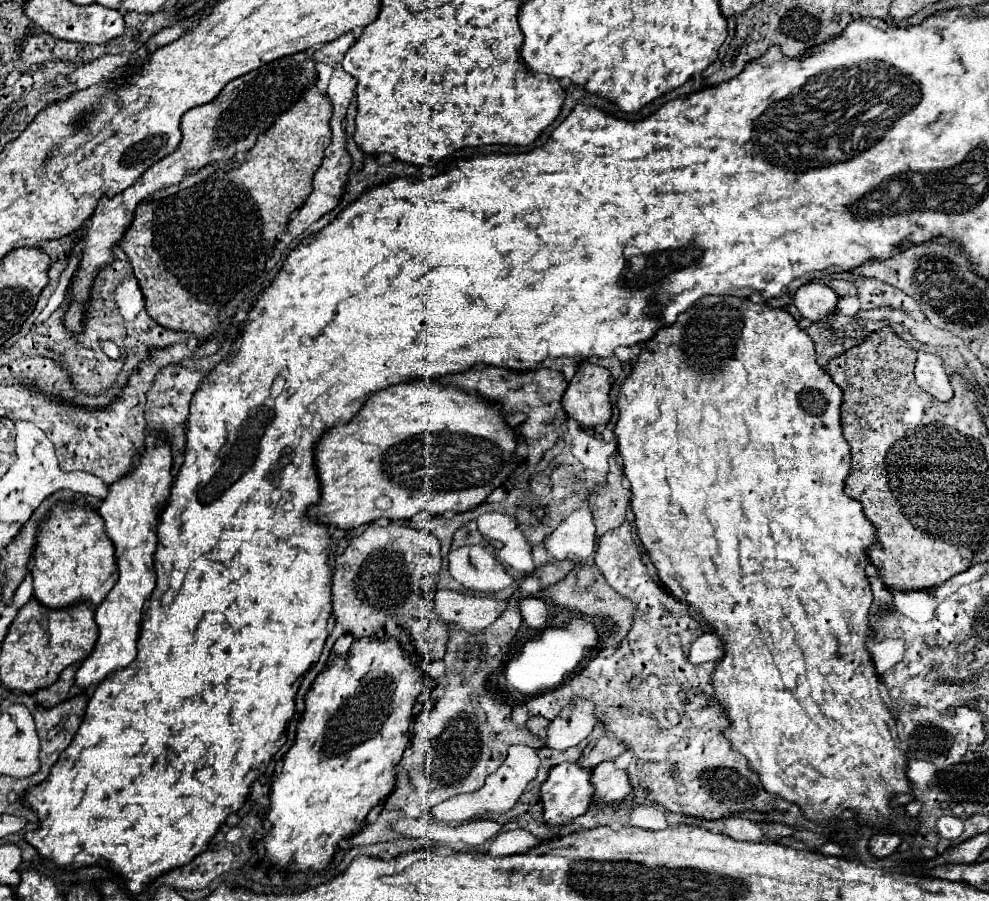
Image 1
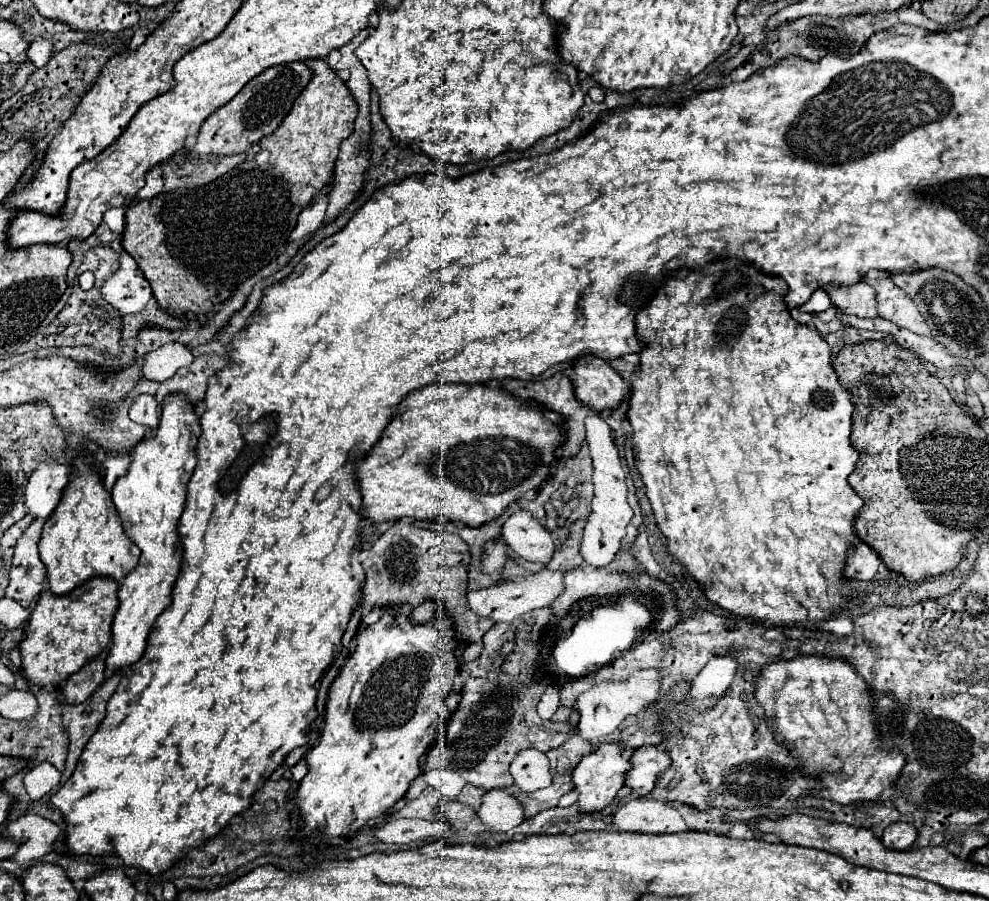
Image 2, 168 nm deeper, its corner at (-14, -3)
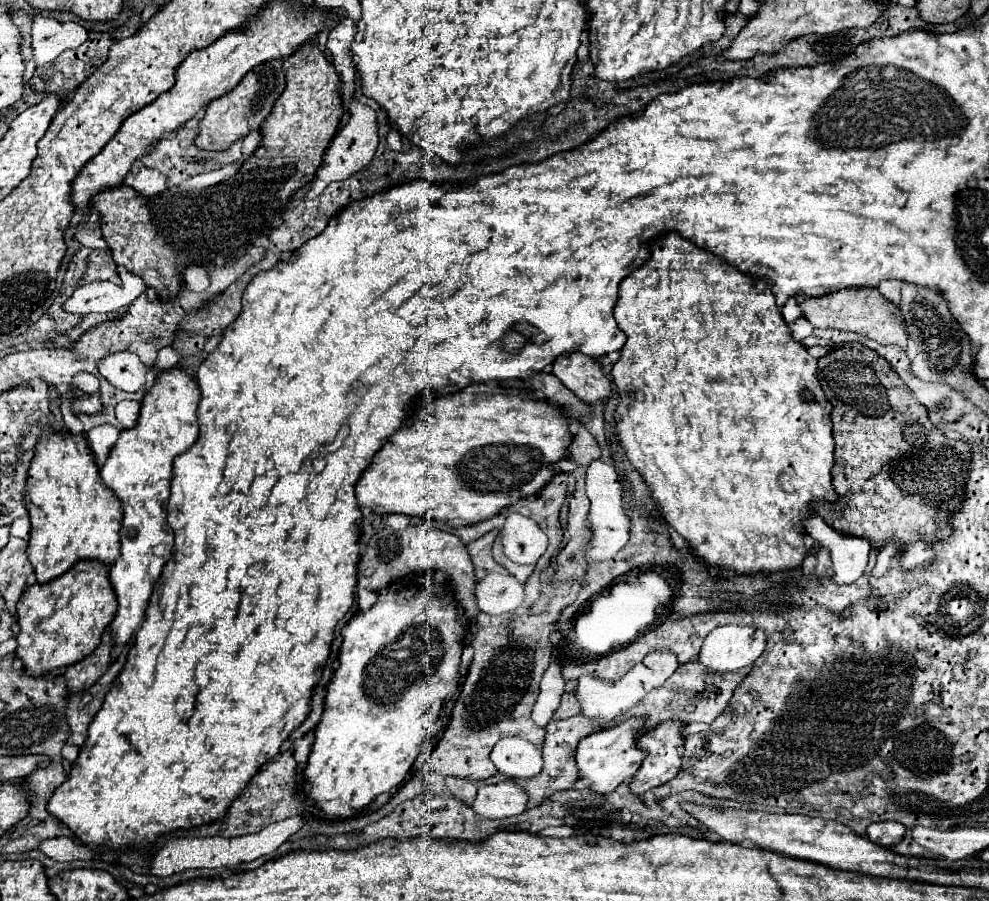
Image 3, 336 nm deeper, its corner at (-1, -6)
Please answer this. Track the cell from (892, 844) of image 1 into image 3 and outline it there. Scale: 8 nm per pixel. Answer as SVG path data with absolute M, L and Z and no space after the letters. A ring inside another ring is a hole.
M875 822L867 828L867 838L879 846L891 848L905 836L905 826L899 822Z

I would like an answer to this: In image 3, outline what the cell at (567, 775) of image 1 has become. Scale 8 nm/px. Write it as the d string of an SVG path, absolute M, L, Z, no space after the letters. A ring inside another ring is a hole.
M635 716L635 718L623 720L617 726L603 728L603 730L599 730L595 734L589 734L589 736L585 736L581 740L581 744L577 746L575 760L577 760L577 768L579 768L581 778L591 780L589 788L593 788L599 794L609 794L621 782L625 782L625 780L629 780L629 778L633 778L637 774L641 762L645 760L645 750L641 750L637 746L637 736L641 734L643 726L645 726L645 718Z

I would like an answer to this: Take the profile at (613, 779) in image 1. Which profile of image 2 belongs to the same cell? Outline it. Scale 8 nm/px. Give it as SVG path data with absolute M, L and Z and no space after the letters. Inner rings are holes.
M648 745L632 753L630 765L632 769L626 773L624 785L630 787L632 793L636 793L638 797L644 797L654 789L656 777L670 765L670 755Z

